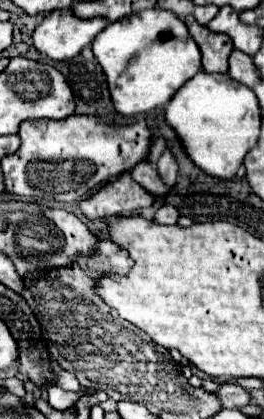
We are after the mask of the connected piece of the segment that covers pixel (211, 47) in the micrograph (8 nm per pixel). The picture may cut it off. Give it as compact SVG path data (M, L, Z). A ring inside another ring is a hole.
M187 17L185 25L189 27L191 37L197 41L201 55L203 55L203 69L209 73L225 73L227 59L233 51L233 41L225 33L213 33L205 25L197 23L195 17Z

